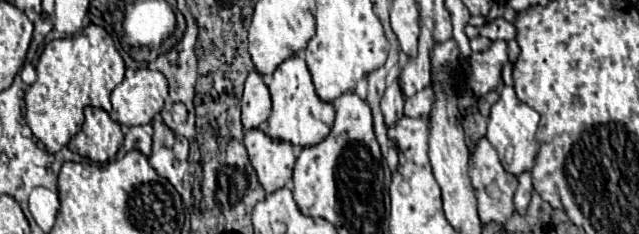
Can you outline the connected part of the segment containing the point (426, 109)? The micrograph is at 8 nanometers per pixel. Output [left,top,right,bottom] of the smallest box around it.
[405,87,433,117]

